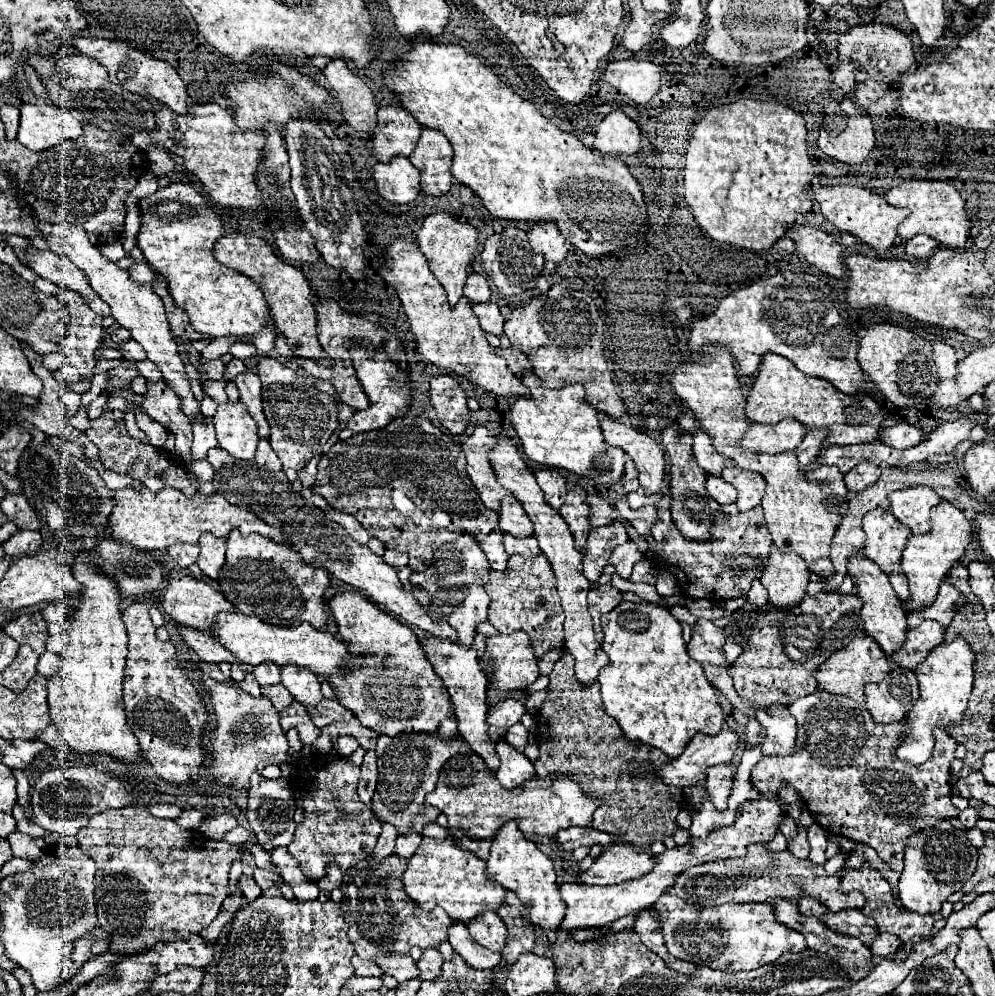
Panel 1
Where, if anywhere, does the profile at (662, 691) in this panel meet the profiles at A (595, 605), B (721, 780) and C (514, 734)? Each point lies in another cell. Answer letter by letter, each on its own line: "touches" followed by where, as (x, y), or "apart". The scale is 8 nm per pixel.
A: touches (611, 610)
B: apart
C: apart

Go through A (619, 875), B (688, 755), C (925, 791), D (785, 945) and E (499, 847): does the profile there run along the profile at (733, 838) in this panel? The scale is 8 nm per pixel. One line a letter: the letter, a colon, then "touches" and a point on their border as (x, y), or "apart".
A: touches (619, 882)
B: apart
C: touches (770, 793)
D: touches (658, 897)
E: touches (563, 903)

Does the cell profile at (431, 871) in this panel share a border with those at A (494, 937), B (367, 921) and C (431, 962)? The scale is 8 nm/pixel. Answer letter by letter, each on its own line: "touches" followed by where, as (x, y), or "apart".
A: touches (480, 914)
B: touches (416, 903)
C: apart

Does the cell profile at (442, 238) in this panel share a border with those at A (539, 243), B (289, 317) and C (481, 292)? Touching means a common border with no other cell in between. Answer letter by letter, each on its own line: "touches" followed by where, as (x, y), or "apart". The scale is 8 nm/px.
A: apart
B: apart
C: touches (465, 284)

